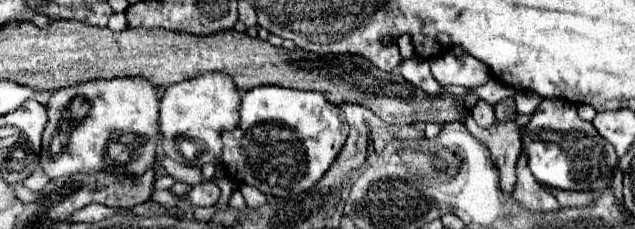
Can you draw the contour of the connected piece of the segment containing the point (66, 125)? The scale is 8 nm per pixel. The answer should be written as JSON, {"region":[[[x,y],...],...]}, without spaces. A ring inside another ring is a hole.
{"region":[[[110,79],[110,81],[92,81],[76,87],[62,87],[54,91],[48,103],[48,123],[42,135],[42,153],[40,167],[50,179],[92,173],[100,169],[116,173],[144,173],[150,165],[156,163],[156,151],[160,147],[158,139],[158,91],[144,79]]]}

